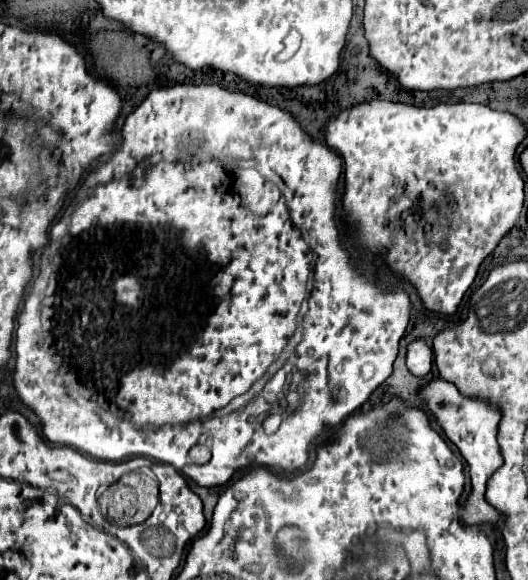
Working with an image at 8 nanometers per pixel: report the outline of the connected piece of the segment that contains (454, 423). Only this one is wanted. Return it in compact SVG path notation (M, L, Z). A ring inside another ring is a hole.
M443 379L431 381L427 387L421 389L421 399L427 401L429 409L437 417L439 425L447 433L447 437L453 441L462 457L469 463L469 475L473 483L473 491L464 506L463 523L467 525L481 525L481 523L503 523L501 513L497 509L491 509L491 505L485 501L485 485L489 477L501 467L501 453L497 445L497 419L501 417L499 411L481 399L463 397L453 383L447 383Z

